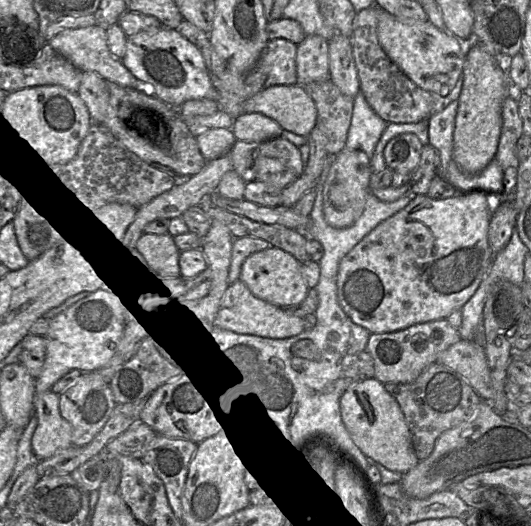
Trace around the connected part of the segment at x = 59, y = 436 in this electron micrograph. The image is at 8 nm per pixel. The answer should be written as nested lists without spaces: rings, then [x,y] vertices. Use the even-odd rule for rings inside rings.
[[[52,390],[40,394],[35,392],[34,415],[38,425],[31,446],[38,460],[50,458],[72,446],[72,428],[60,413],[59,394]]]

